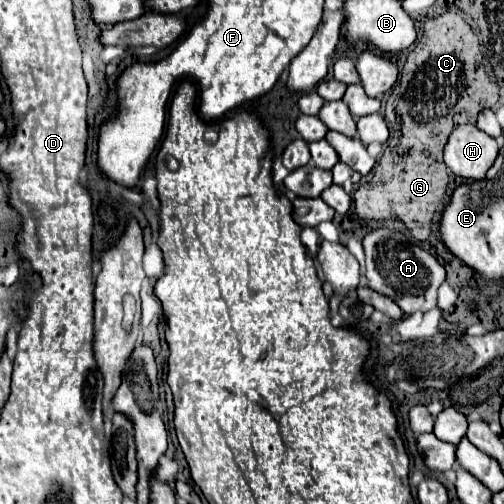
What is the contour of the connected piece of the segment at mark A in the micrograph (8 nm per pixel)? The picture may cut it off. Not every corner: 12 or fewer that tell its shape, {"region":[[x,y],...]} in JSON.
{"region":[[374,229],[368,287],[406,315],[436,307],[446,271],[430,251]]}

